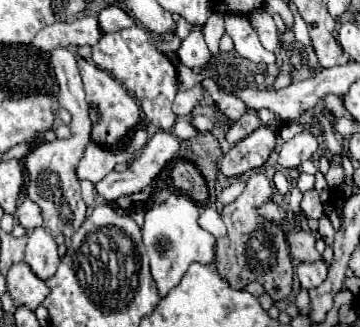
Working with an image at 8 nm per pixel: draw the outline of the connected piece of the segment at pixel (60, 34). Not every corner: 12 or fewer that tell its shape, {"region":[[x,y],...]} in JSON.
{"region":[[97,16],[55,22],[35,36],[39,50],[97,44]]}

